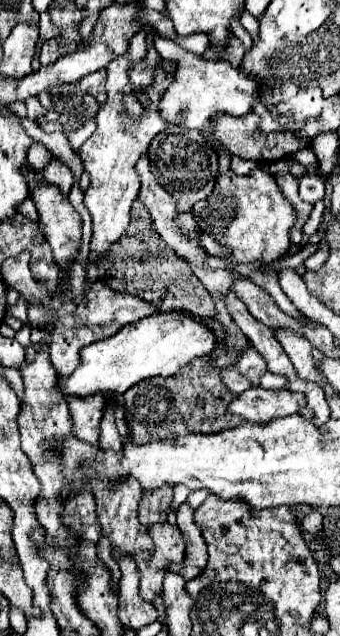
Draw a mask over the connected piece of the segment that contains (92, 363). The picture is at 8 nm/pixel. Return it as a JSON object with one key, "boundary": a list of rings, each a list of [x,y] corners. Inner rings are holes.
{"boundary":[[[167,311],[131,323],[117,335],[83,347],[79,353],[79,367],[69,377],[57,377],[57,389],[65,399],[89,397],[101,391],[123,395],[143,379],[175,375],[179,367],[187,365],[195,357],[209,355],[209,351],[213,351],[213,333],[205,325],[179,311]]]}

